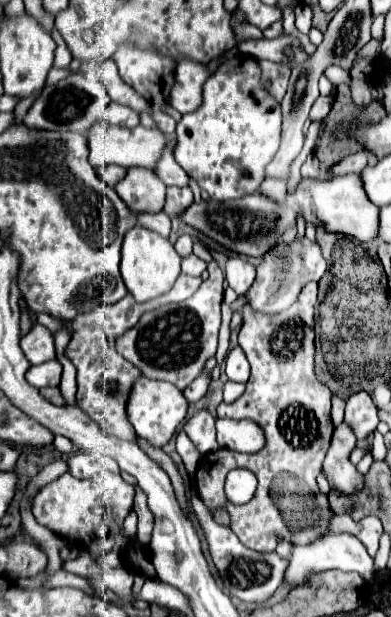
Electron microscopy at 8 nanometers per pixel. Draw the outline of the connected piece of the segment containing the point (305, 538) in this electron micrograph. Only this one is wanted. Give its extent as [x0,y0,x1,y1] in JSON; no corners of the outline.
[196,282,334,552]

